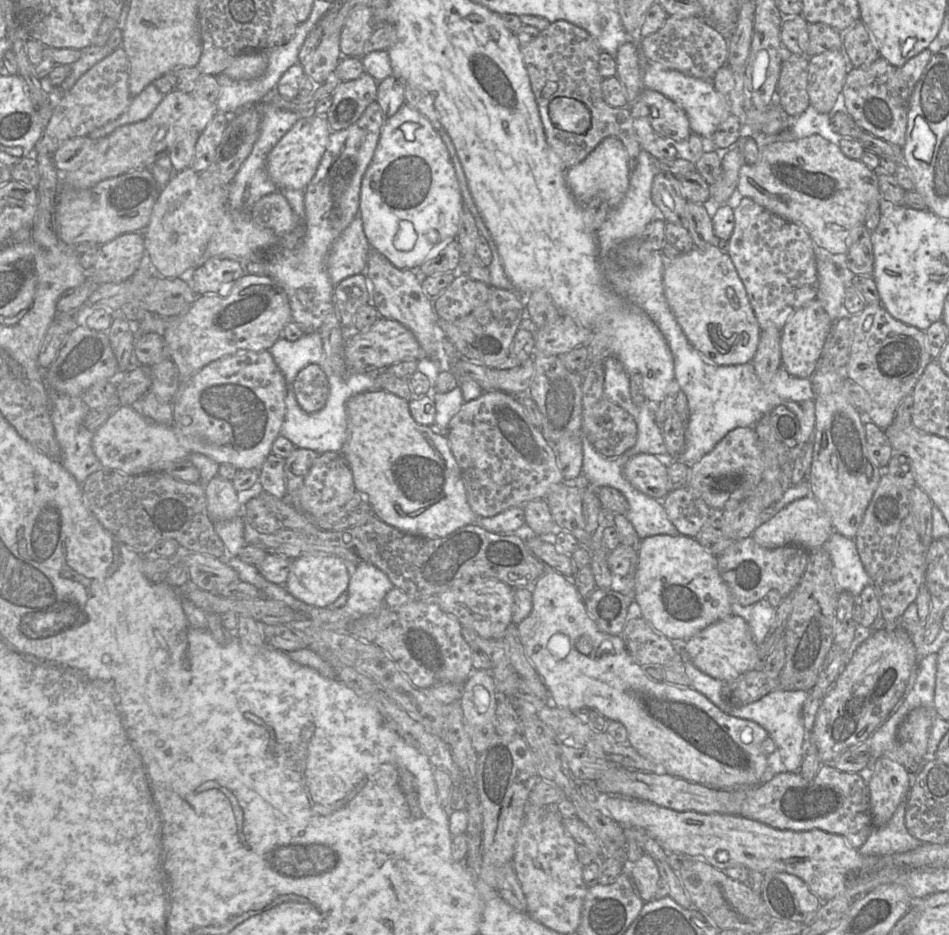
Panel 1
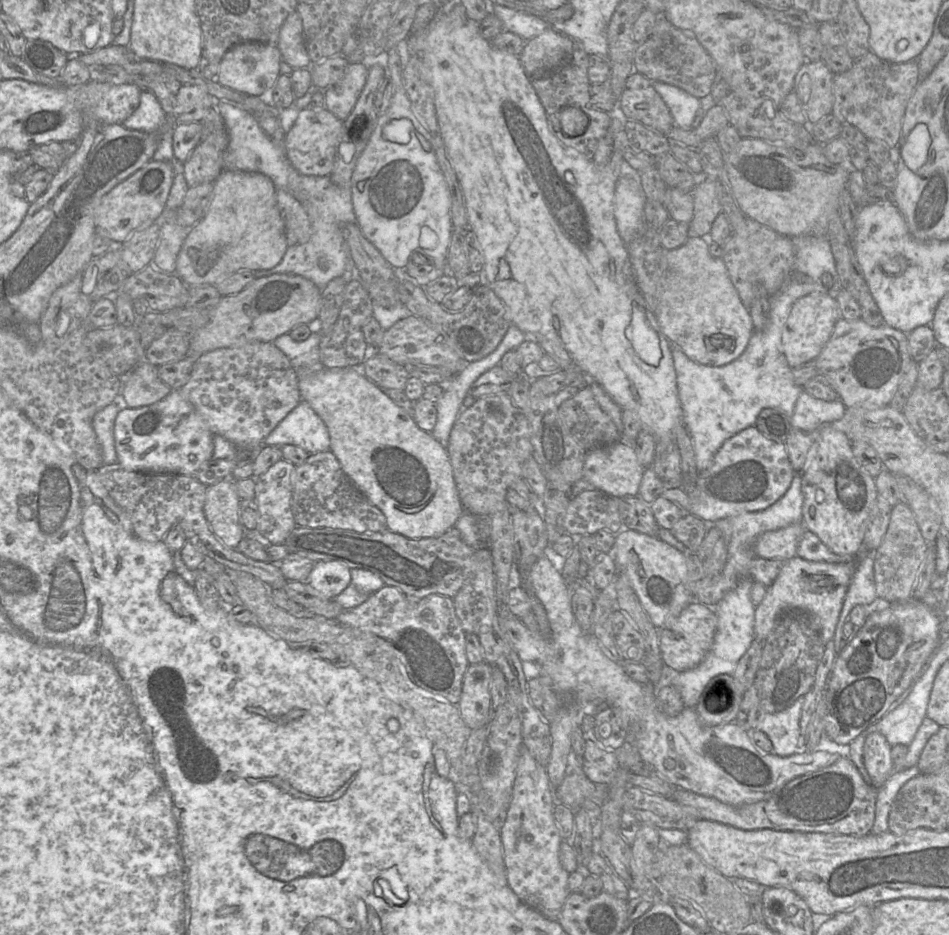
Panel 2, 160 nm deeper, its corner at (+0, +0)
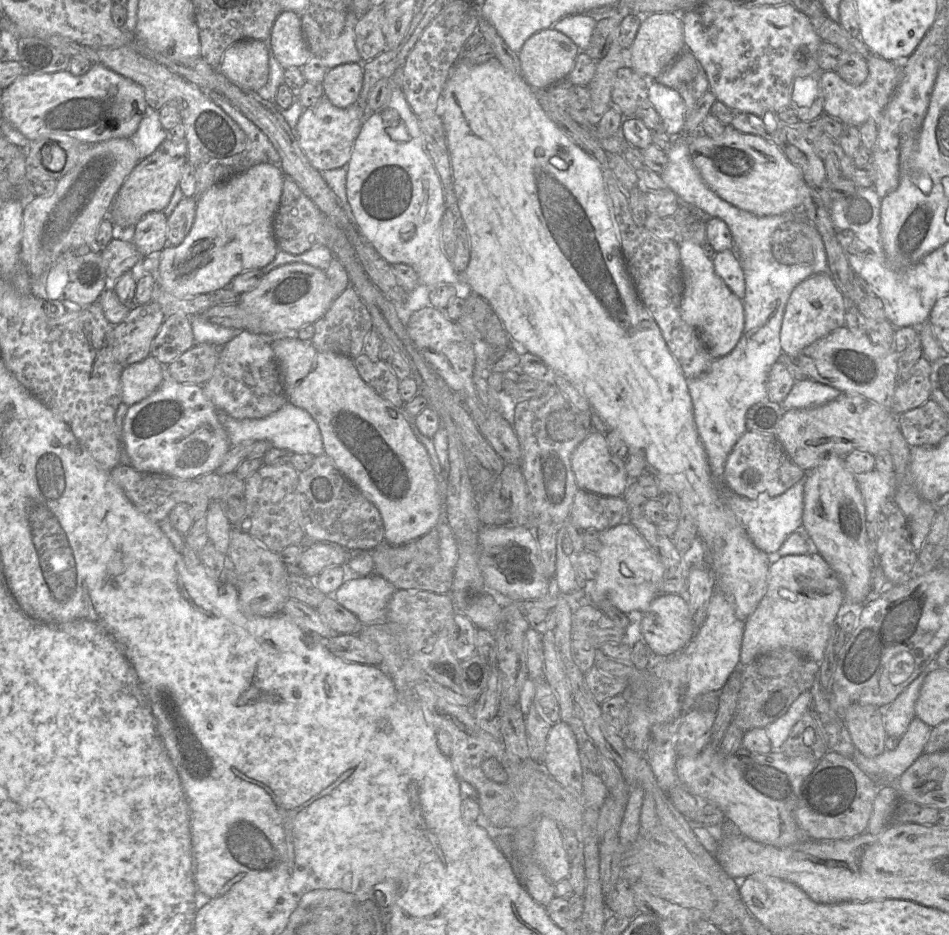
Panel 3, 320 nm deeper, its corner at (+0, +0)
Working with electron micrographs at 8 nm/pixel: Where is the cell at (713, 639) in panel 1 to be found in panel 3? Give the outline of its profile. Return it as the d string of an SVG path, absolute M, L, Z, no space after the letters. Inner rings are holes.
M671 593L653 599L641 615L640 628L642 639L656 656L681 651L696 634L686 599Z

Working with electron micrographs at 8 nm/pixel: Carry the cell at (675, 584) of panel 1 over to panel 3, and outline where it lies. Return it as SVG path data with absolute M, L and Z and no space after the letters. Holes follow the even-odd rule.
M628 520L600 534L601 549L595 553L600 566L596 579L587 591L592 604L611 602L623 613L643 613L659 595L659 585L666 568Z

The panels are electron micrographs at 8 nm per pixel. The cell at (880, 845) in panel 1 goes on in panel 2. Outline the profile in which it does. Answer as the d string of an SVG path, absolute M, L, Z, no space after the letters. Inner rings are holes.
M916 766L894 771L886 782L877 789L877 800L875 809L875 821L871 833L880 835L889 831L888 817L892 803L899 790L911 779L921 774Z

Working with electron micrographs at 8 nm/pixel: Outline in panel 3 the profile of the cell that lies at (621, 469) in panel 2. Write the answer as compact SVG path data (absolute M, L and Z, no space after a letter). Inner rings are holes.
M591 431L576 447L571 458L571 466L578 488L601 496L623 497L630 482L626 474L625 459L610 453L606 434L599 431Z

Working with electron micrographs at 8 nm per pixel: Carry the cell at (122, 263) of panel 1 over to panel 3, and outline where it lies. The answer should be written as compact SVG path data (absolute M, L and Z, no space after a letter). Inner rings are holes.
M163 211L145 214L134 226L132 242L144 256L167 246L167 217Z

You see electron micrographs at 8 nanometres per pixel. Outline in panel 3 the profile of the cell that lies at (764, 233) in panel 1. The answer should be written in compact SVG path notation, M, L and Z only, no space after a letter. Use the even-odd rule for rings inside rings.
M735 250L718 252L713 264L717 275L739 299L743 300L746 291L744 272Z

